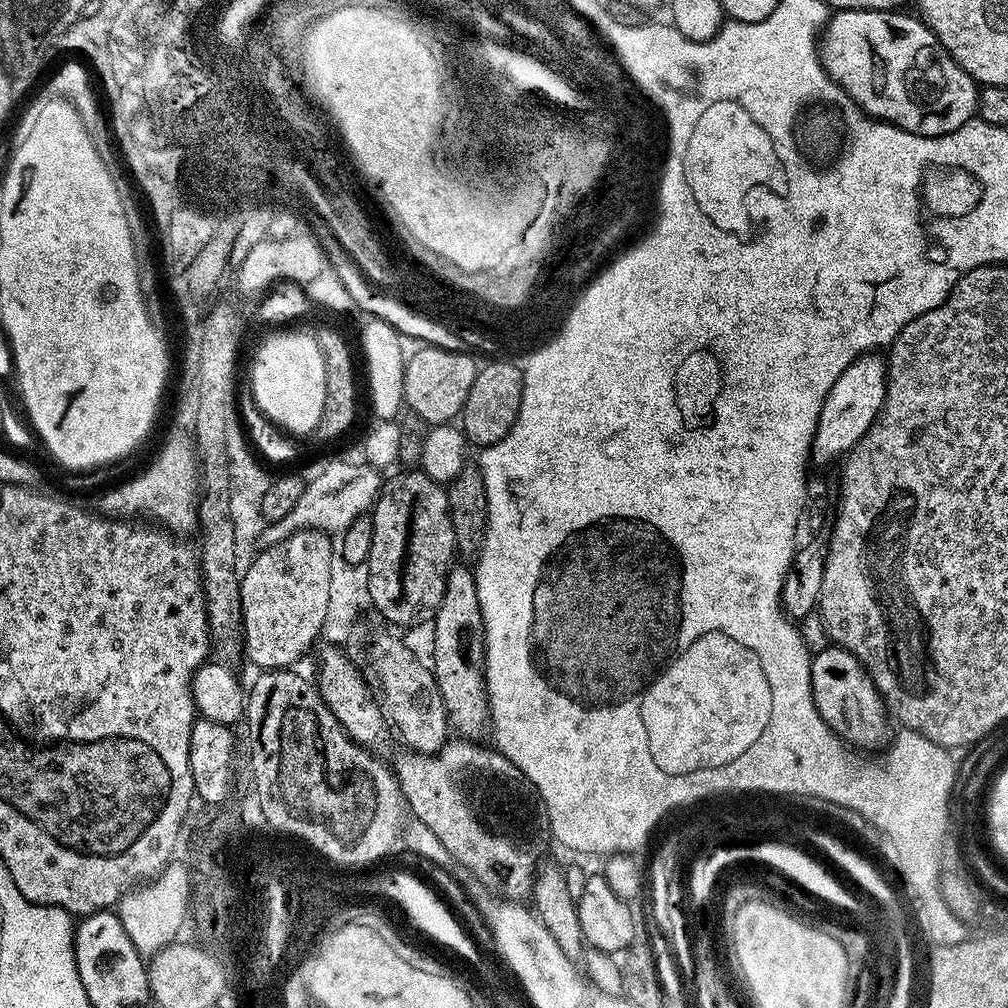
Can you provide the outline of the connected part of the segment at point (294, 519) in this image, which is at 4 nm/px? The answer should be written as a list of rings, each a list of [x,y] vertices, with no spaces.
[[[347,460],[327,461],[317,479],[305,483],[304,490],[296,505],[277,522],[265,523],[255,538],[259,549],[276,546],[290,535],[303,531],[321,531],[329,534],[342,534],[357,520],[365,515],[374,505],[382,487],[381,473],[373,466]]]

